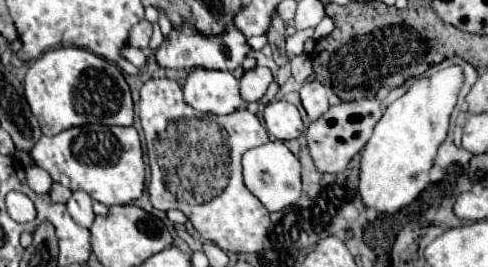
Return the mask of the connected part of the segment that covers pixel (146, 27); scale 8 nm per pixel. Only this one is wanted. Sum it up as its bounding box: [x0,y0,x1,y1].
[129,19,151,49]

